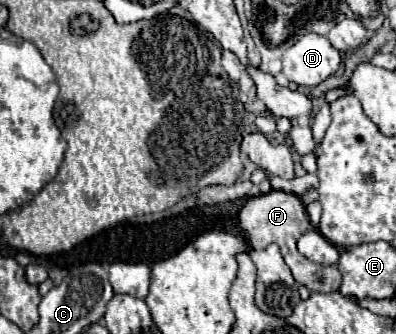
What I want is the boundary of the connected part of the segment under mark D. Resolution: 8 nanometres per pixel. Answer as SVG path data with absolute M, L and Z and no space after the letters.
M305 34L283 54L283 74L291 82L307 88L313 88L335 74L339 64L341 54L319 34Z

